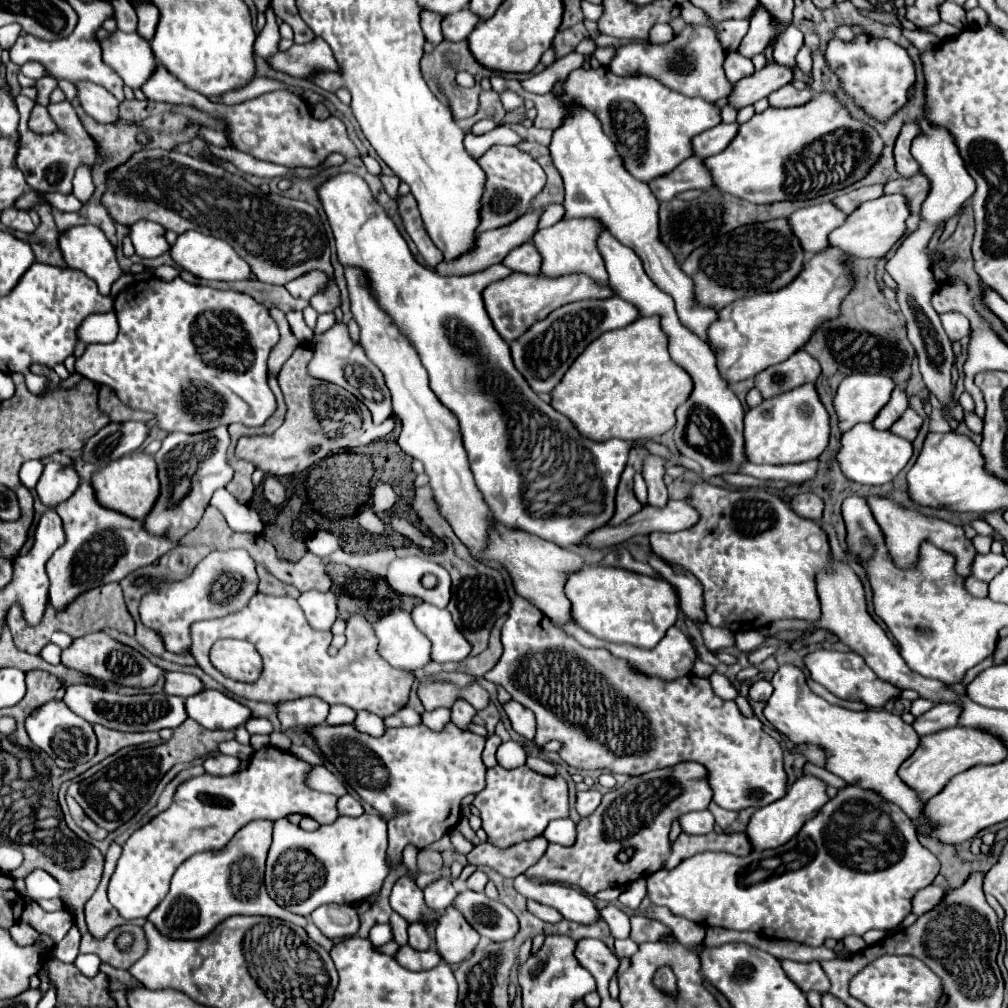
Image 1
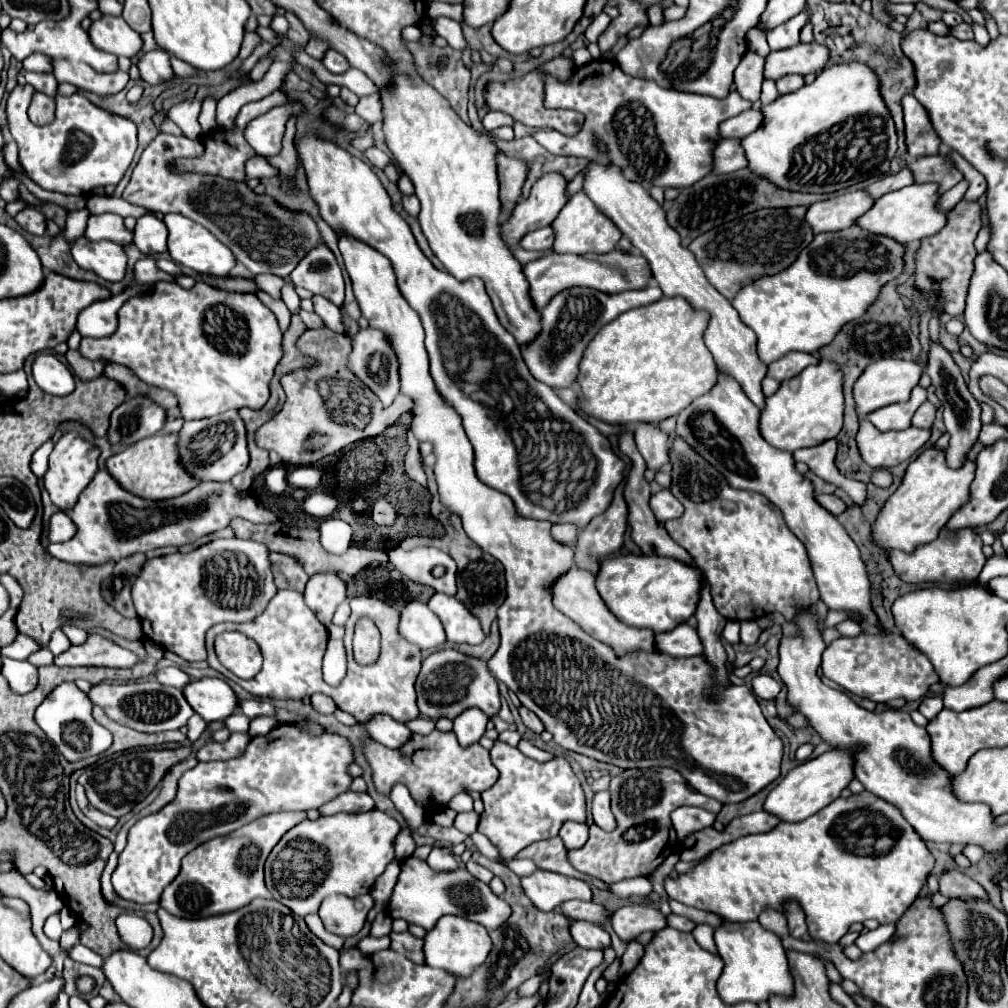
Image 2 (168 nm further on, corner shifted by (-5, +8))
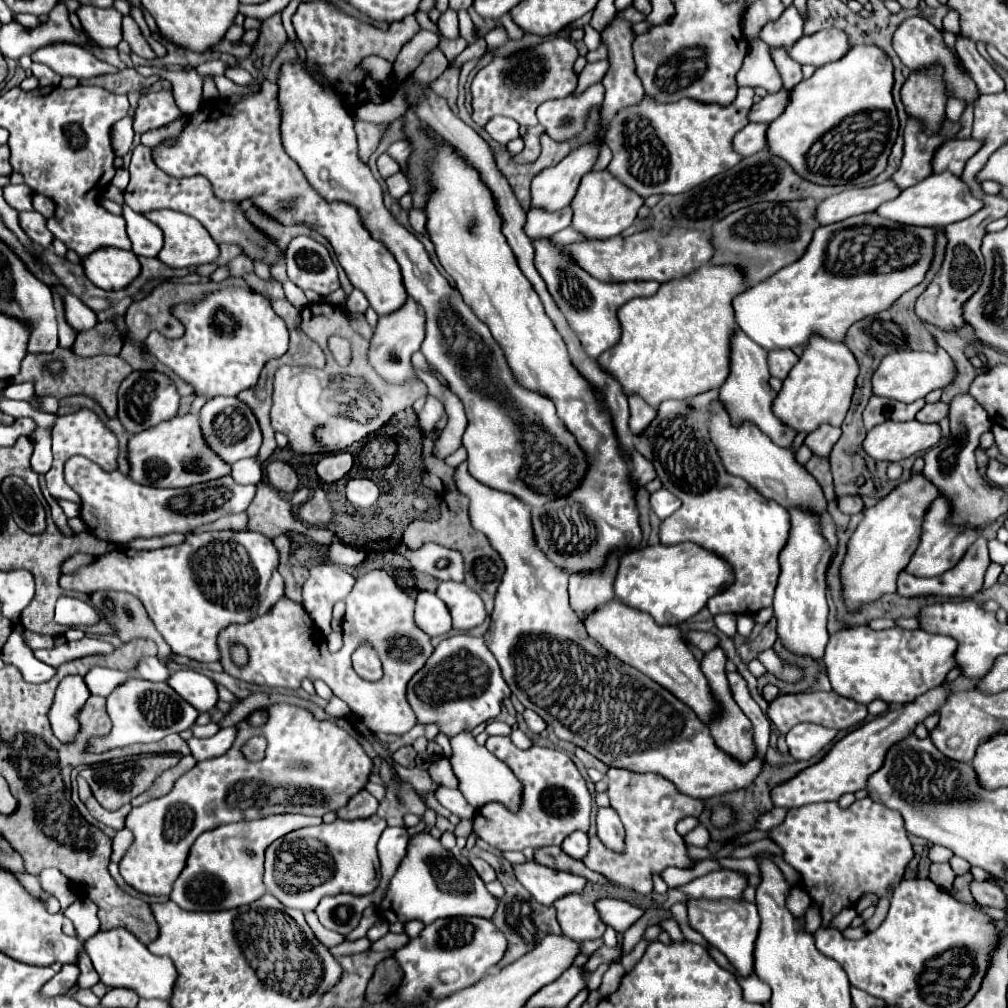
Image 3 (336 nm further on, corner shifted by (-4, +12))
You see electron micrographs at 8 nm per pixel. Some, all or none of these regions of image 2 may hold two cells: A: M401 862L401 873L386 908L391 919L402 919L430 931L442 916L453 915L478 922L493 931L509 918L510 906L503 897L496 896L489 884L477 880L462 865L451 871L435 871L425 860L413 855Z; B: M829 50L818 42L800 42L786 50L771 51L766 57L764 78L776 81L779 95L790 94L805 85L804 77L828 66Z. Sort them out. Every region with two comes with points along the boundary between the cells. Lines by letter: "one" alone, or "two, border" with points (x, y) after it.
A: one
B: two, border (802, 76), (798, 73), (788, 73), (781, 75), (775, 80)

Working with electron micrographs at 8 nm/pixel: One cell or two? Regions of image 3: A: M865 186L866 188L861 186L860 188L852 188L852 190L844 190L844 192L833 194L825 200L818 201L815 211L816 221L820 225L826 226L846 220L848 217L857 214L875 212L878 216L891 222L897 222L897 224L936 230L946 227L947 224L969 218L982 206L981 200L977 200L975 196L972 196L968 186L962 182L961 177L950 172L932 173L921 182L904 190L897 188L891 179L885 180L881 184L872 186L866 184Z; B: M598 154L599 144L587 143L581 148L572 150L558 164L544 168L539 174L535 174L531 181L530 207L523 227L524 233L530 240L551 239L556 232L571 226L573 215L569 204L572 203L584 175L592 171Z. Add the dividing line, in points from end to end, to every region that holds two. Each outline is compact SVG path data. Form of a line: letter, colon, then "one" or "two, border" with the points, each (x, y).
A: two, border (901, 190), (891, 199), (884, 201), (875, 211)
B: two, border (568, 205), (555, 211), (546, 211), (543, 208), (528, 210)

